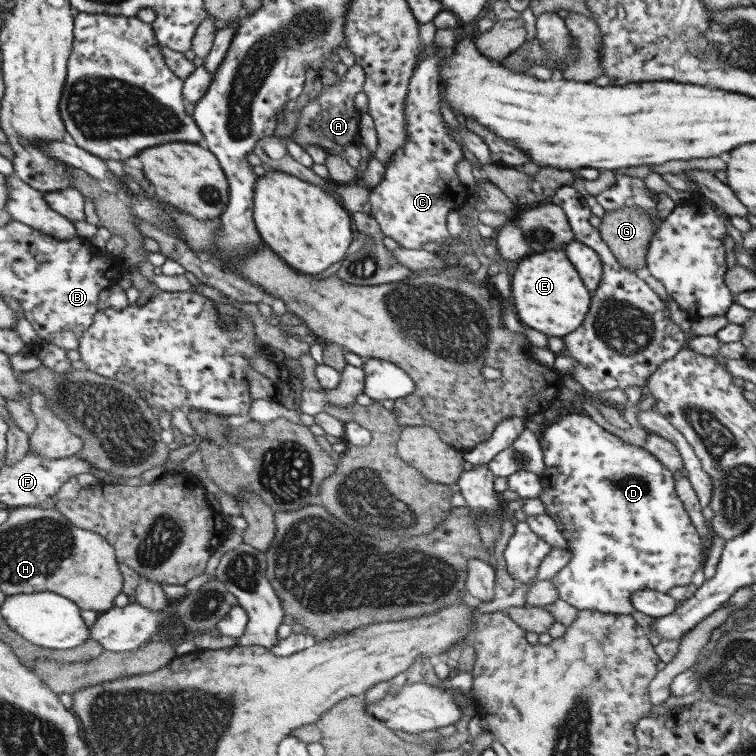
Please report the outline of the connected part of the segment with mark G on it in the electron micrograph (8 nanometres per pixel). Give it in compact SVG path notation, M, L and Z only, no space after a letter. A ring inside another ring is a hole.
M621 208L600 218L602 240L610 245L610 251L619 264L631 272L645 268L645 256L653 233L651 218L640 209Z

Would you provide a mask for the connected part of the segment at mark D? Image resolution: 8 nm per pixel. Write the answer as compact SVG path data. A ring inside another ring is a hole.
M568 411L558 422L545 427L540 442L544 451L545 468L541 475L543 493L539 496L539 499L543 501L543 505L547 509L545 513L557 521L557 526L561 533L563 533L563 537L567 540L569 552L572 554L572 558L568 564L556 575L556 586L559 589L559 596L562 600L571 604L579 611L595 610L601 611L603 614L630 615L634 611L634 605L631 604L630 597L635 592L651 590L665 594L673 586L685 586L685 584L691 582L690 578L693 576L693 572L702 568L704 564L706 544L703 544L693 524L691 524L691 520L689 520L681 501L677 498L672 473L668 472L667 468L663 467L650 452L647 452L644 448L637 448L637 446L623 443L619 438L613 436L613 434L609 434L602 427L597 426L589 418L589 415L581 416Z

